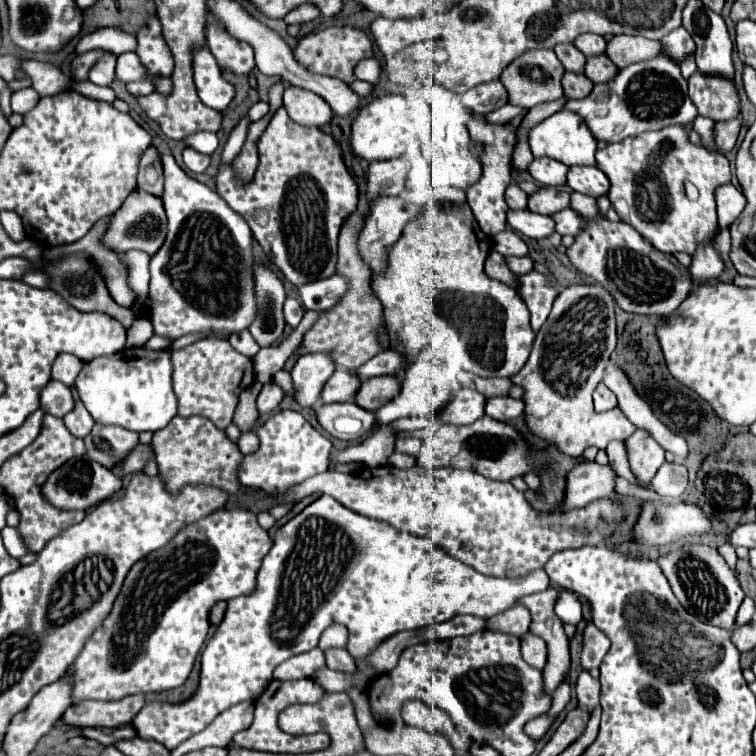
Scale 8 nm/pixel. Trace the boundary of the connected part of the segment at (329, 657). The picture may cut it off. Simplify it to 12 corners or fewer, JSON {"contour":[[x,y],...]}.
{"contour":[[330,648],[326,666],[354,672],[356,662],[346,648]]}

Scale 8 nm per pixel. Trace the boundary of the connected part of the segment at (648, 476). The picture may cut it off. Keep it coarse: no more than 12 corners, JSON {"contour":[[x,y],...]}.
{"contour":[[640,428],[626,446],[630,468],[648,484],[664,464],[664,448]]}

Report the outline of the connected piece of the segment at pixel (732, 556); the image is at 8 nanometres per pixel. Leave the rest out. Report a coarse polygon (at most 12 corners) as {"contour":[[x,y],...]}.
{"contour":[[723,544],[718,552],[734,570],[737,562],[735,548]]}

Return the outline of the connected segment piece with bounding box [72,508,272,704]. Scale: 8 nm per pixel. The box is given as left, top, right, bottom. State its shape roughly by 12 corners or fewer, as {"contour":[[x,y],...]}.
{"contour":[[224,508],[128,572],[72,704],[182,686],[272,540]]}

